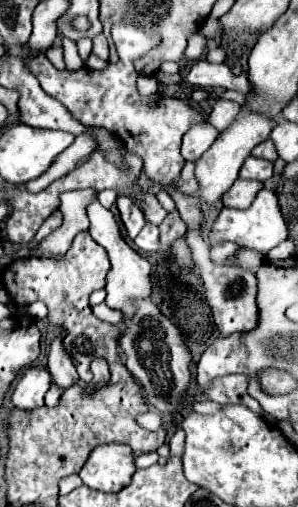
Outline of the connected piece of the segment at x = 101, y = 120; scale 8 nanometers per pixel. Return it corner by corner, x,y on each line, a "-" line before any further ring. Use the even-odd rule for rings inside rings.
29,53
25,65
37,77
43,91
61,101
81,123
113,131
125,143
129,153
143,159
145,175
171,195
181,219
187,225
187,231
203,229
201,199
195,195
185,195
177,189
177,181
185,163
185,159
181,157
181,137
189,131
189,127
205,121
197,109
193,109
183,99
169,97
159,91
153,95
141,95
135,85
139,73
135,71
133,63
108,63
105,69
81,67
77,71
59,71
49,63
45,53

